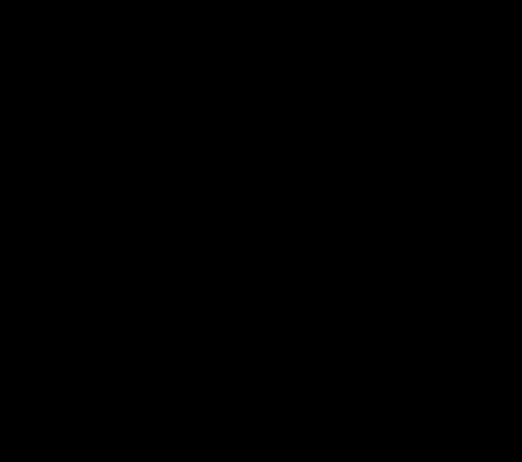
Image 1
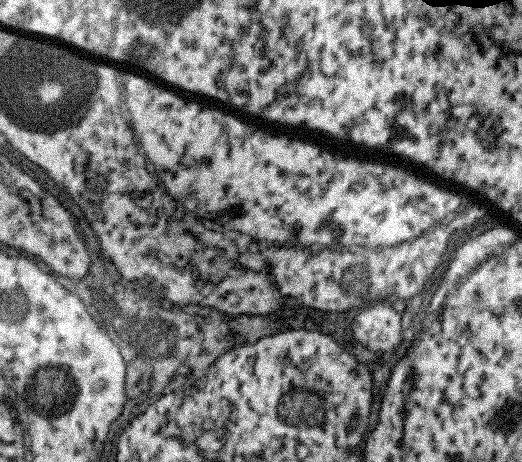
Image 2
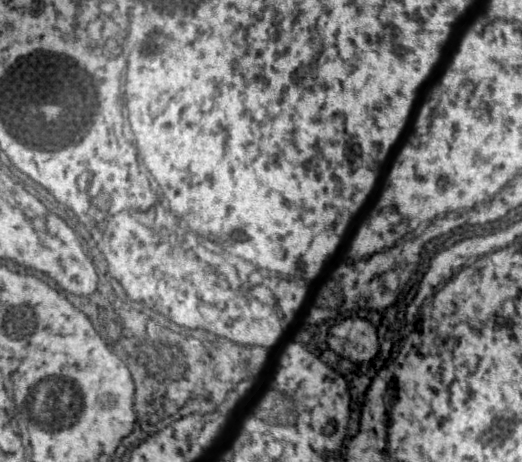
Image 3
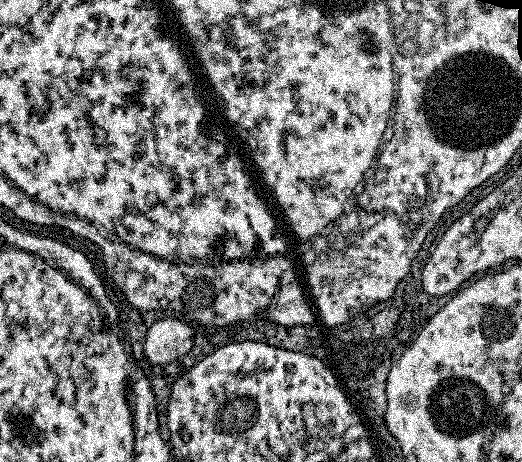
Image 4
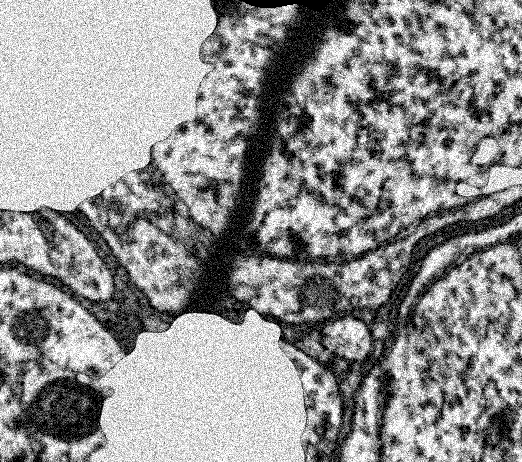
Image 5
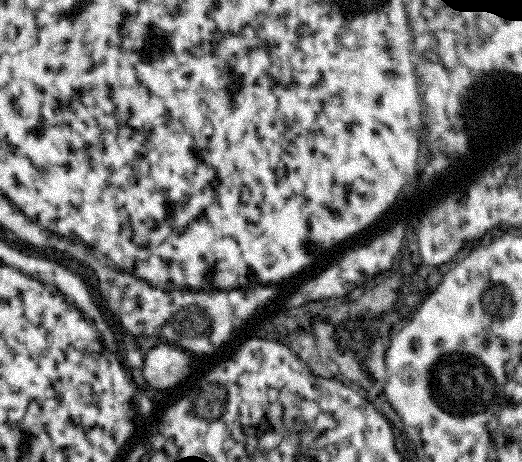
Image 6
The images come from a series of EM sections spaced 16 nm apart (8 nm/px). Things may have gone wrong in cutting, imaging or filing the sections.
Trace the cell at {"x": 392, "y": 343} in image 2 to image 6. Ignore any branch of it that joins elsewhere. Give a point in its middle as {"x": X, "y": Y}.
{"x": 166, "y": 367}

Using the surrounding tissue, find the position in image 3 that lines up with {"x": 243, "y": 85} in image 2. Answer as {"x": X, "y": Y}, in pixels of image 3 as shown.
{"x": 258, "y": 70}

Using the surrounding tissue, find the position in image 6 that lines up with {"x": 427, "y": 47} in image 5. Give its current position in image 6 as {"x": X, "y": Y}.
{"x": 79, "y": 65}

